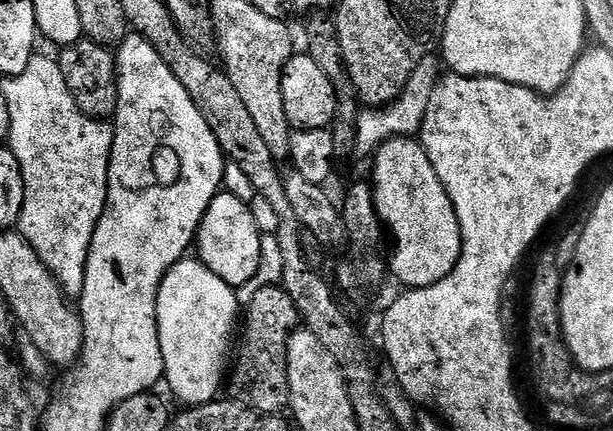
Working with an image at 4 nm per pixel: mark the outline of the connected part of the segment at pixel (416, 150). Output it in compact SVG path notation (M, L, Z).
M414 137L388 140L373 155L375 207L393 239L389 270L407 288L425 288L445 280L463 255L463 236L453 200L437 176L422 141Z

